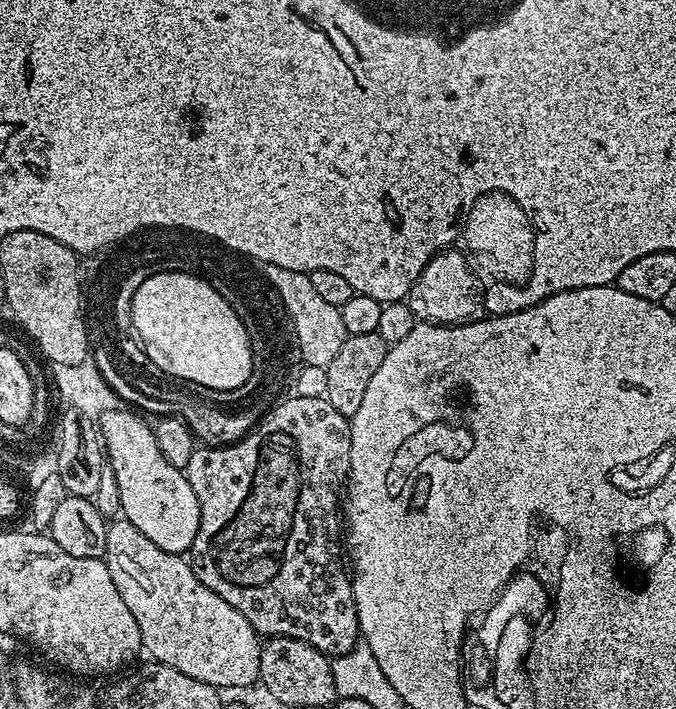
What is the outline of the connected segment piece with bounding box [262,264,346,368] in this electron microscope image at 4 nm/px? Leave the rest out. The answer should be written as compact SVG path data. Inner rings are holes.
M267 264L262 268L262 275L269 286L275 290L279 299L288 304L292 310L291 321L295 327L295 334L300 335L301 347L304 356L310 366L327 368L330 362L334 362L334 354L342 350L342 342L346 335L342 326L342 314L340 309L329 306L314 290L308 273L298 270L286 270L282 264Z

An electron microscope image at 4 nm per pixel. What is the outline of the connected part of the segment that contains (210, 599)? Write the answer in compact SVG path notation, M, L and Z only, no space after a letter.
M116 518L106 530L106 550L102 559L110 570L110 578L114 578L114 586L118 586L118 594L122 594L122 602L126 602L130 614L134 614L134 622L138 622L143 651L149 652L155 663L174 666L174 670L182 670L182 674L198 678L198 682L206 682L214 689L248 686L259 681L261 637L254 626L250 626L250 622L230 606L230 602L218 598L214 590L198 582L191 563L183 555L154 546L138 526L129 520Z

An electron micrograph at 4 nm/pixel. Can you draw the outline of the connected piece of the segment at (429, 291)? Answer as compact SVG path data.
M441 250L426 262L422 274L410 286L406 303L417 321L426 324L466 324L484 312L484 286L467 256L460 250Z

